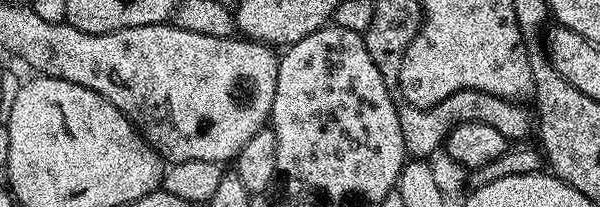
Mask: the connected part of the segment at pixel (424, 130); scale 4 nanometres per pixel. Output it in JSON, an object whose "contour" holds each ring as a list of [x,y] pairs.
{"contour":[[[472,88],[460,89],[458,92],[448,94],[431,108],[421,108],[405,102],[398,104],[398,117],[400,130],[404,134],[406,152],[414,158],[430,158],[433,152],[443,147],[446,135],[457,124],[462,122],[484,122],[488,126],[496,126],[500,134],[504,134],[507,142],[522,142],[526,135],[531,135],[536,120],[531,109],[522,102],[505,100],[500,96],[493,96],[487,92],[477,92]]]}

